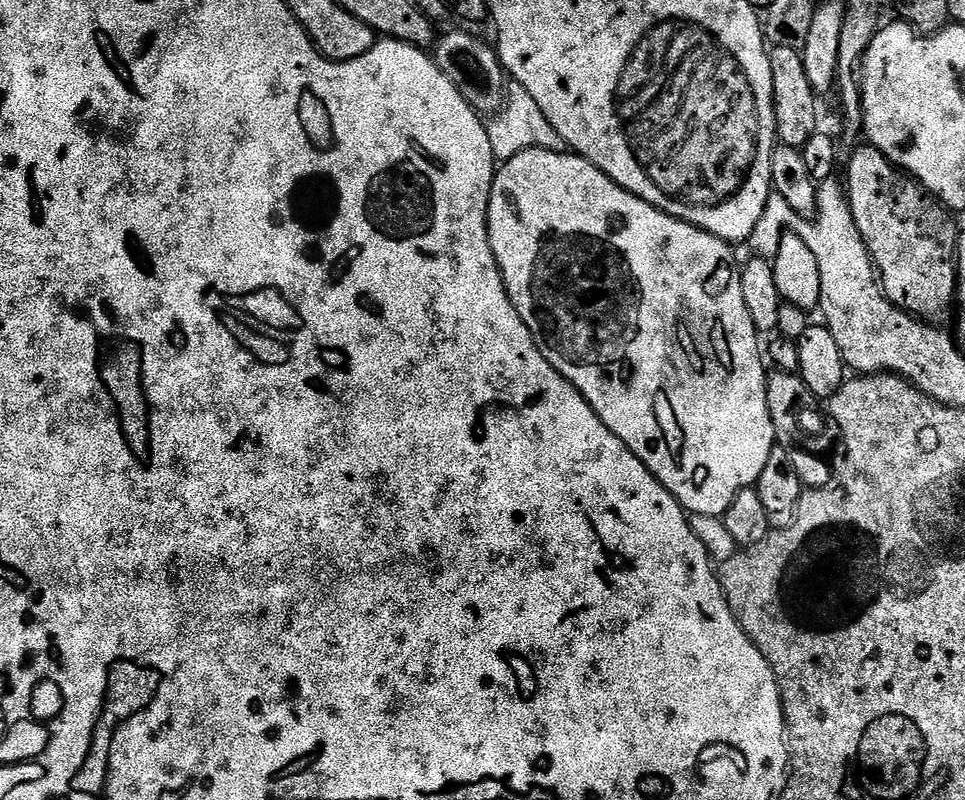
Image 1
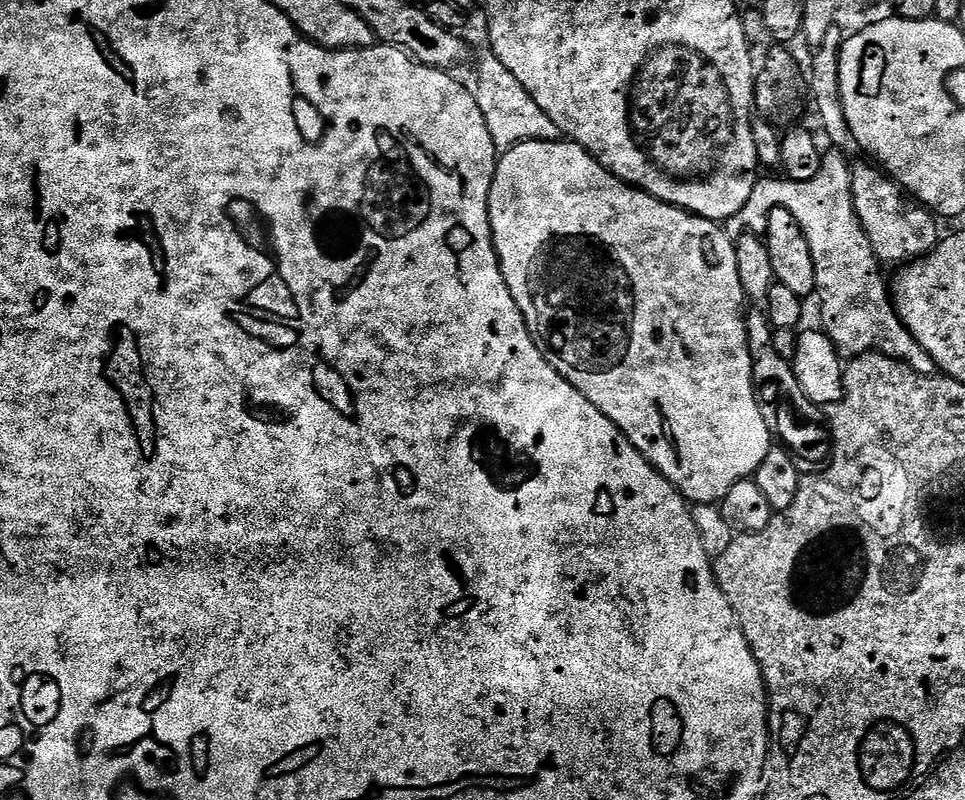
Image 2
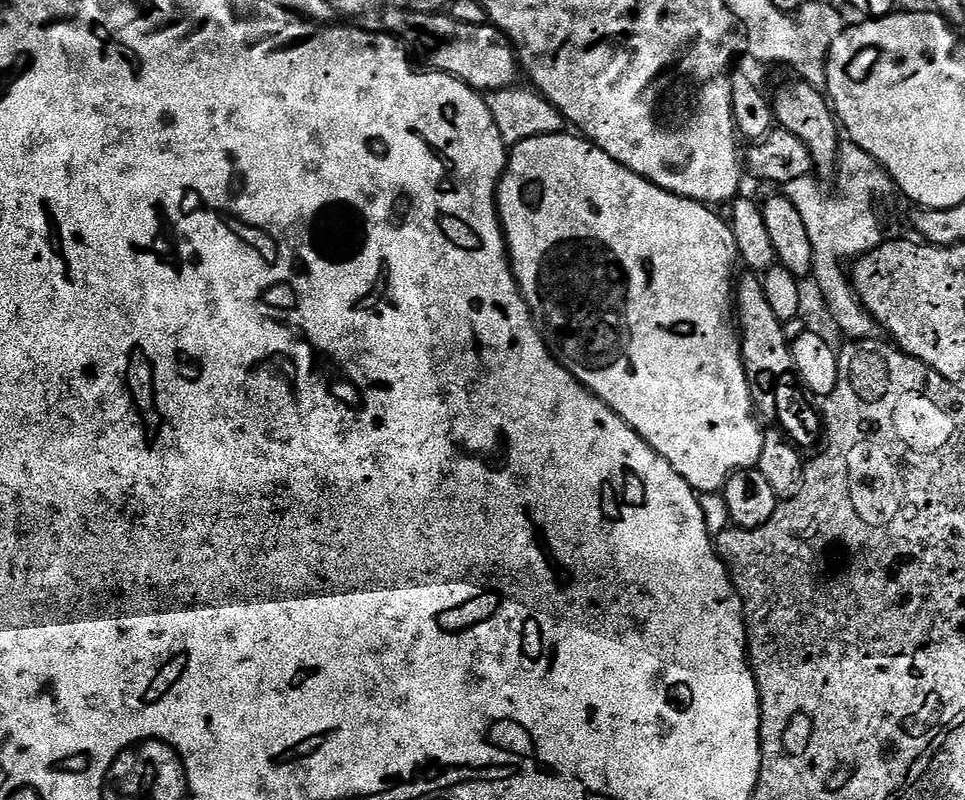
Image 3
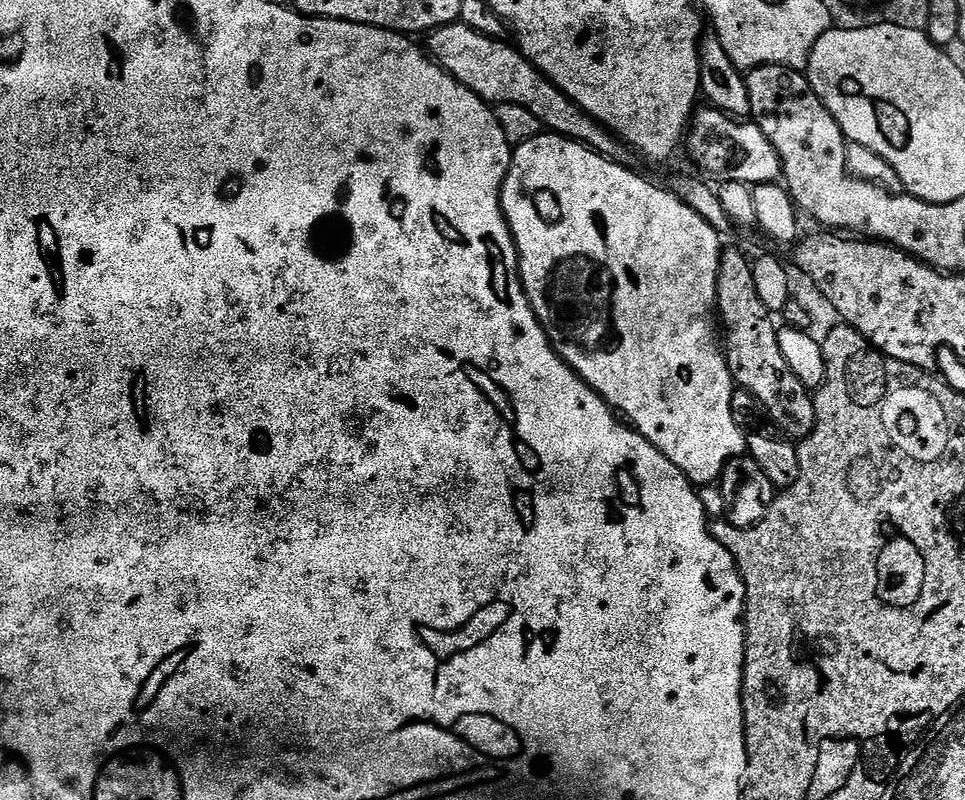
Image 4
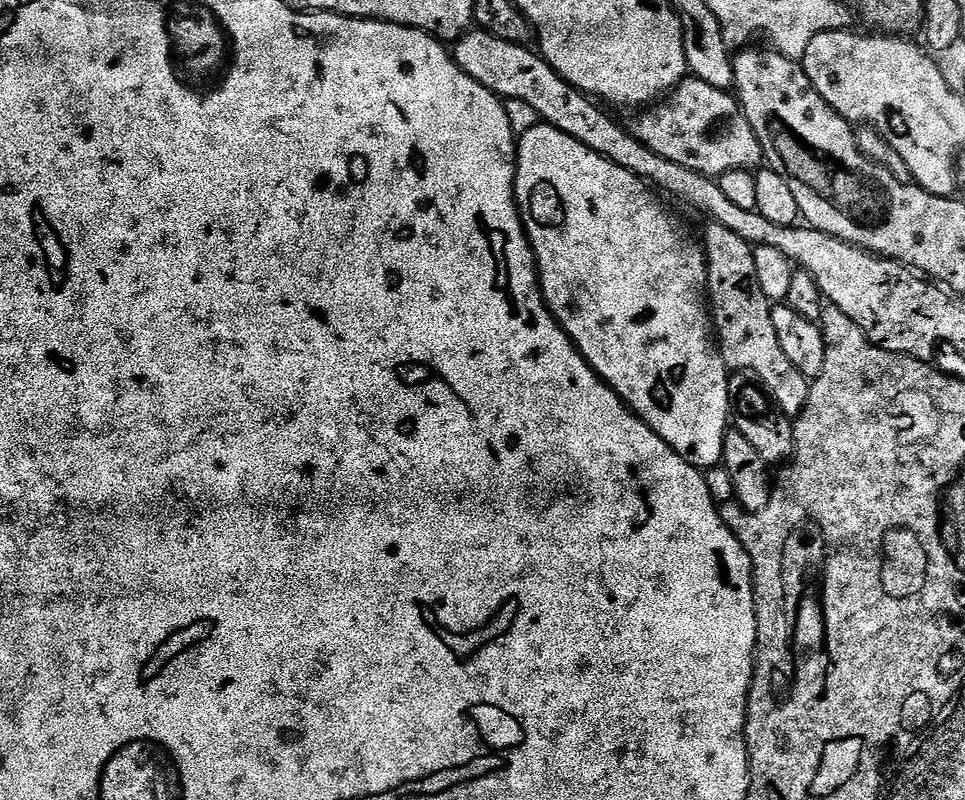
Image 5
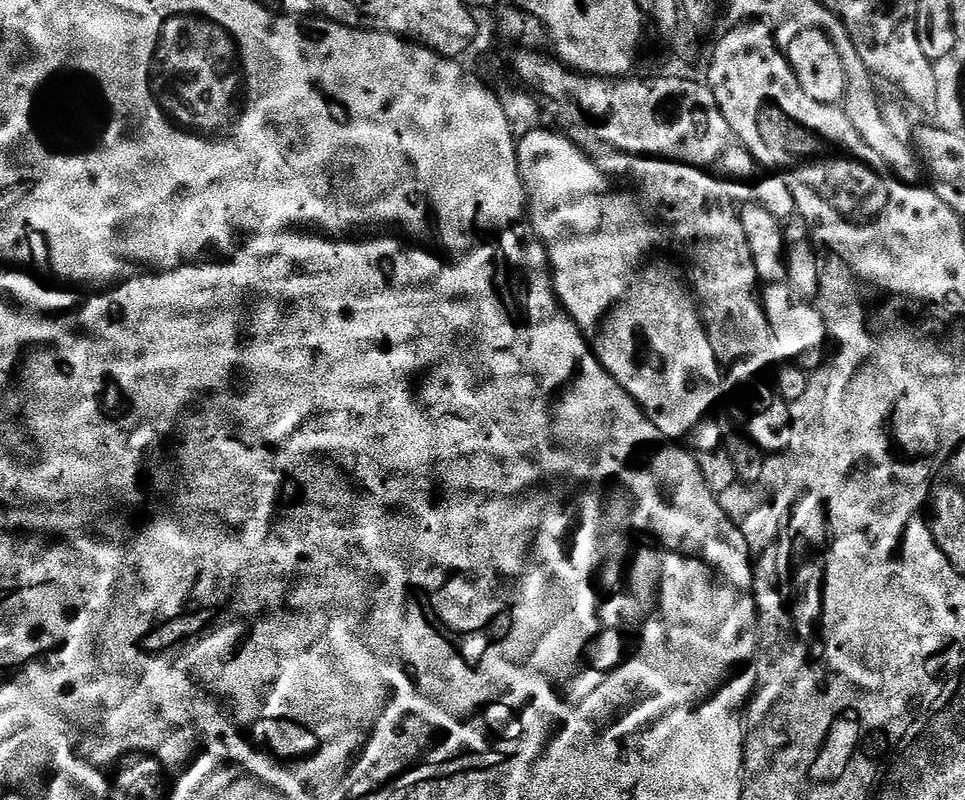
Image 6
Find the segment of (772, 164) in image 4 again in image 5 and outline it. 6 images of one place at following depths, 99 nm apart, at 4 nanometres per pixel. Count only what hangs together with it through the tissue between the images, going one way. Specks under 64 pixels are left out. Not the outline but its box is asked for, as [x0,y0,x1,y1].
[630,78,765,178]

